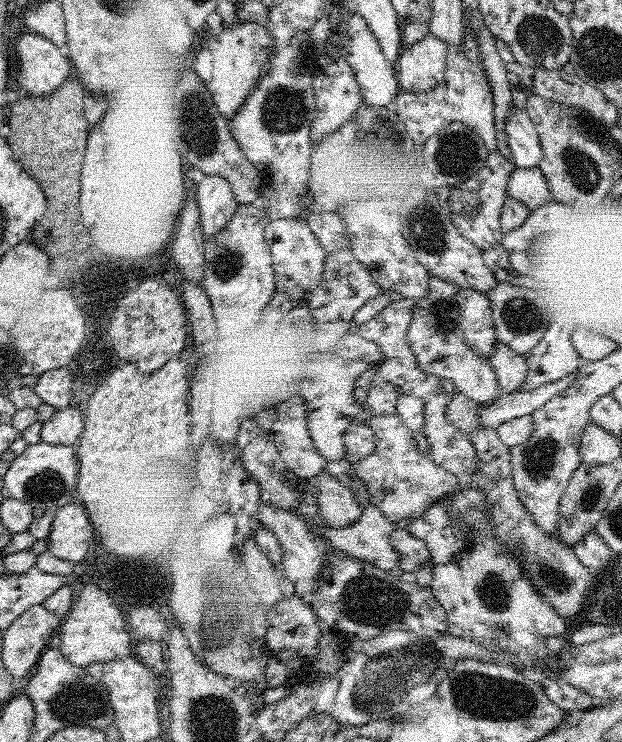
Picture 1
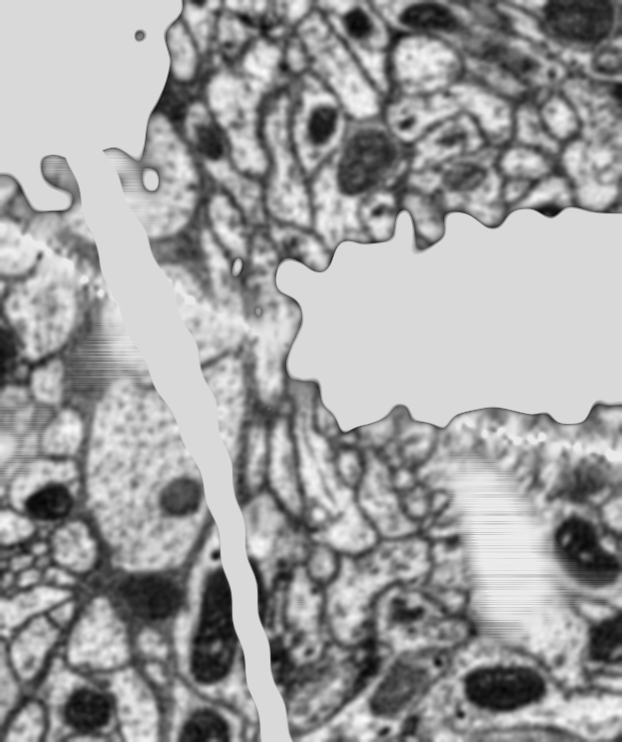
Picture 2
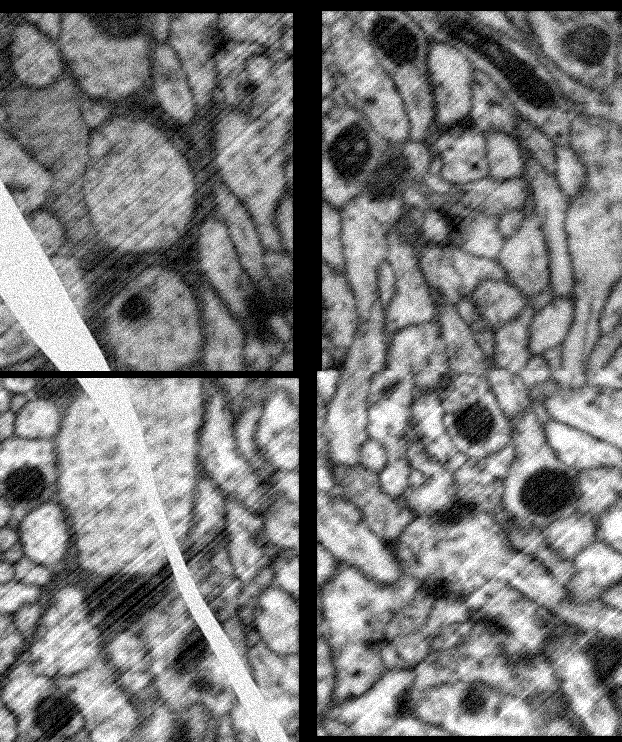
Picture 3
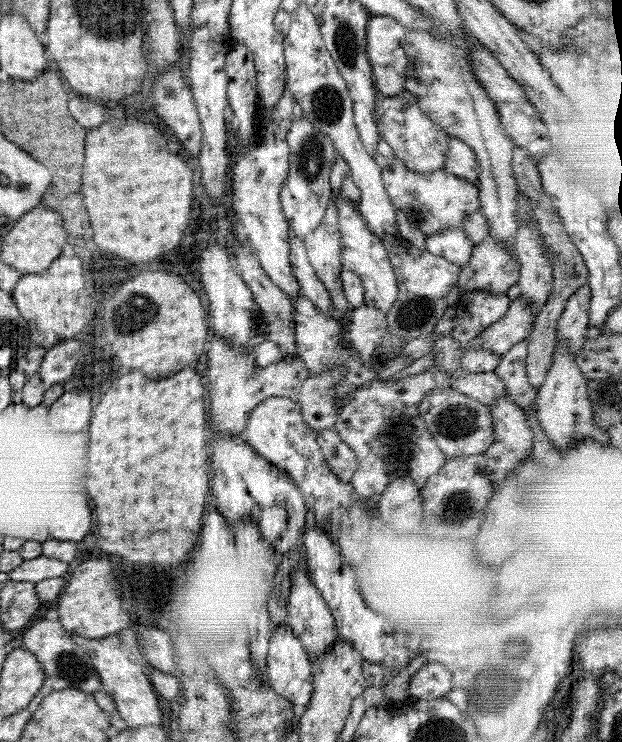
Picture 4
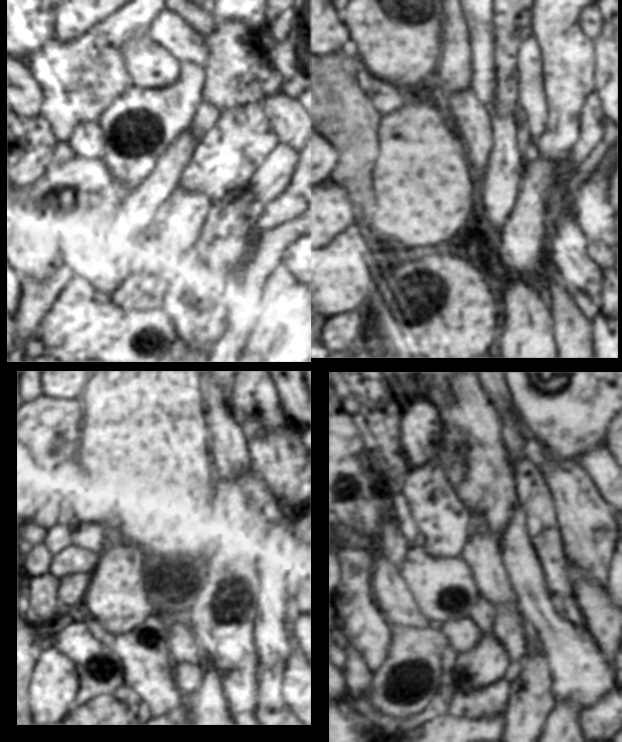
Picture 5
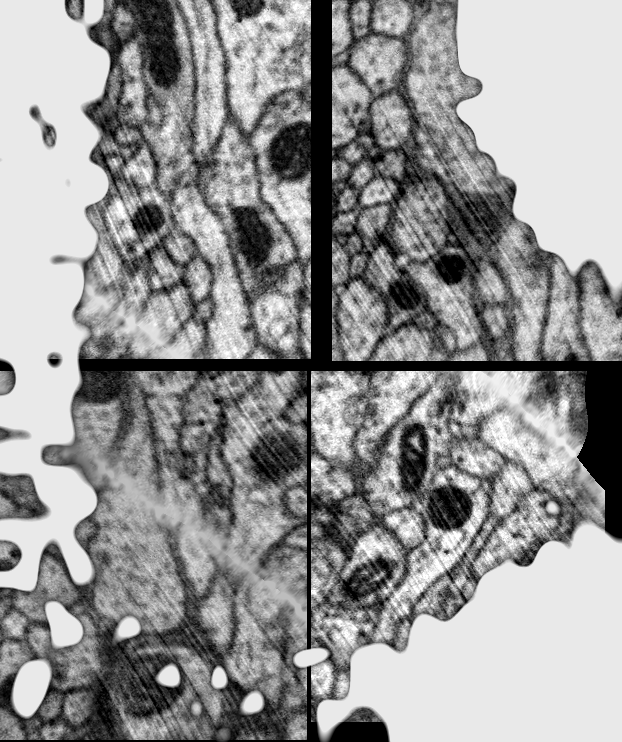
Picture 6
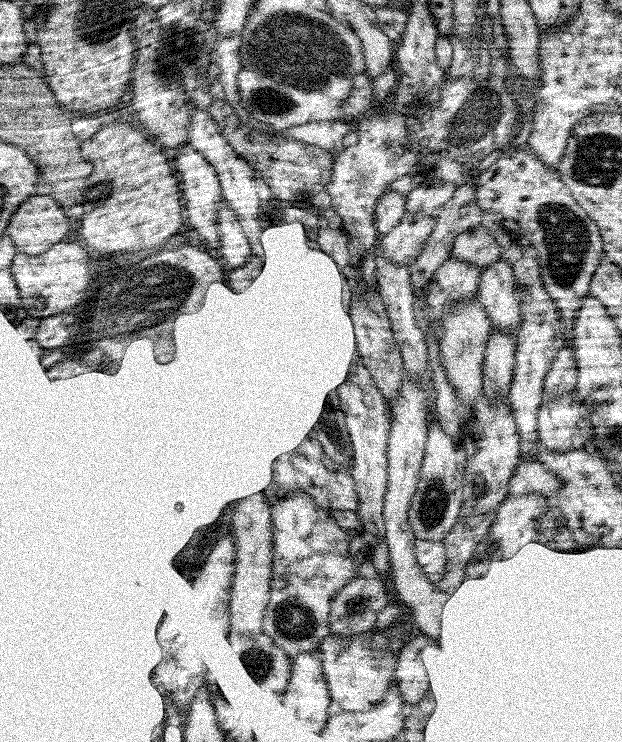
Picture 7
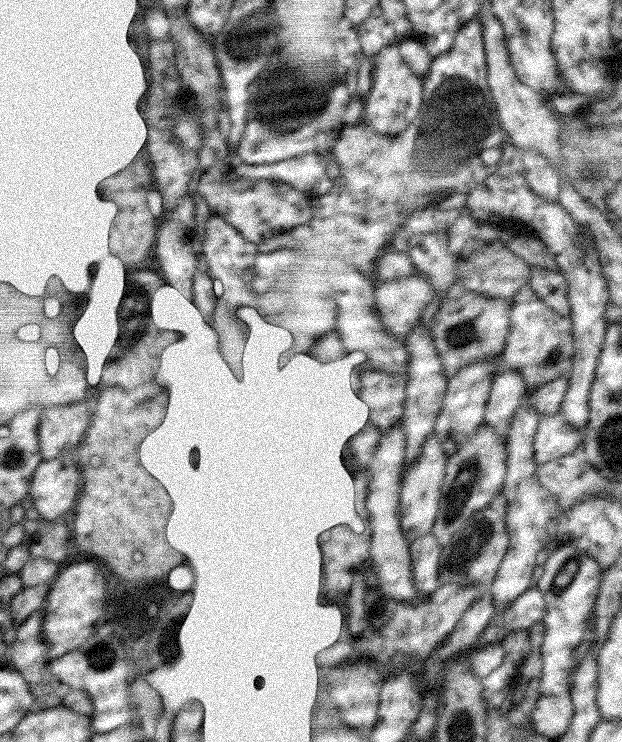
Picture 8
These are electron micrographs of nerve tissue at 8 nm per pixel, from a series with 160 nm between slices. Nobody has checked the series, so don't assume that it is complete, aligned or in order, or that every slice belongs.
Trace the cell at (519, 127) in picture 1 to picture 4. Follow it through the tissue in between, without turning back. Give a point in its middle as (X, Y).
(582, 211)

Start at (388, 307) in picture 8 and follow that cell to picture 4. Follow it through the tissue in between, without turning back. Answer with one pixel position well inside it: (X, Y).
(429, 204)

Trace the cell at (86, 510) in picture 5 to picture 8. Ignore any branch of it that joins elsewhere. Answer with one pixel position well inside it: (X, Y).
(54, 490)

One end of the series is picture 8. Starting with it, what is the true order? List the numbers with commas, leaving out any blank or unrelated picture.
8, 7, 6, 5, 4, 3, 2, 1

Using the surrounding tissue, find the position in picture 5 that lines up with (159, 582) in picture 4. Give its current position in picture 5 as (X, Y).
(184, 567)

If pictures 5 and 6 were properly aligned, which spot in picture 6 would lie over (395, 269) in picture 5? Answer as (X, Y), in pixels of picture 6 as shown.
(128, 654)

